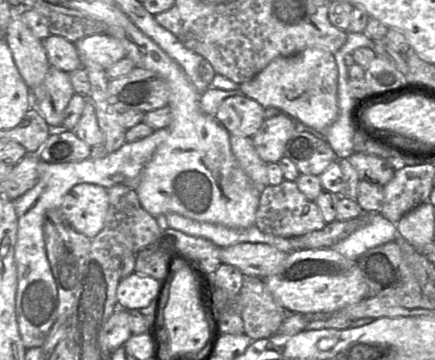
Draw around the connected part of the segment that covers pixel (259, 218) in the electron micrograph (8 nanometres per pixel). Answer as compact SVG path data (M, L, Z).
M284 179L279 185L268 185L262 190L255 218L255 226L261 232L282 238L298 238L322 230L327 224L315 201L310 201L300 192L296 182Z

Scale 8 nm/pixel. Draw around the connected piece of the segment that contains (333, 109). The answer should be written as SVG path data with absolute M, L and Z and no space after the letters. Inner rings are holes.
M306 48L294 55L273 59L239 90L263 108L275 107L297 123L325 132L339 116L338 67L334 55L317 48Z

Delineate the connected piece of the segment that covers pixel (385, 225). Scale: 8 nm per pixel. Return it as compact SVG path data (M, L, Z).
M369 213L370 218L332 249L350 260L358 260L368 250L396 240L396 224L384 218L380 213Z

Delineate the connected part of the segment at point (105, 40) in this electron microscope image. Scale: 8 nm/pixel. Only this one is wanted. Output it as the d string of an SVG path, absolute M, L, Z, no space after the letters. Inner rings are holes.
M110 34L91 35L74 44L81 62L93 62L105 70L126 57L122 43Z

